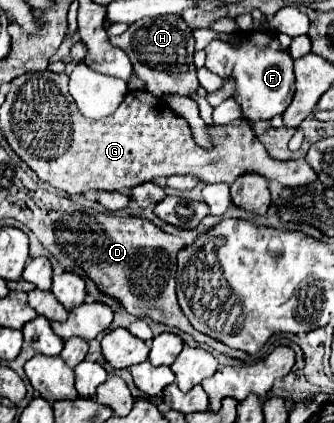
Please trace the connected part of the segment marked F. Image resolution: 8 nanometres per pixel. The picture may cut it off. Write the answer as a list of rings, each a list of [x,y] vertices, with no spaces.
[[[252,31],[252,33],[232,33],[230,41],[222,41],[220,37],[212,39],[206,45],[206,67],[220,75],[220,77],[234,77],[236,79],[236,95],[234,99],[240,103],[242,113],[250,121],[258,119],[272,119],[278,113],[284,113],[294,95],[294,59],[290,57],[288,49],[284,49],[274,31]]]

